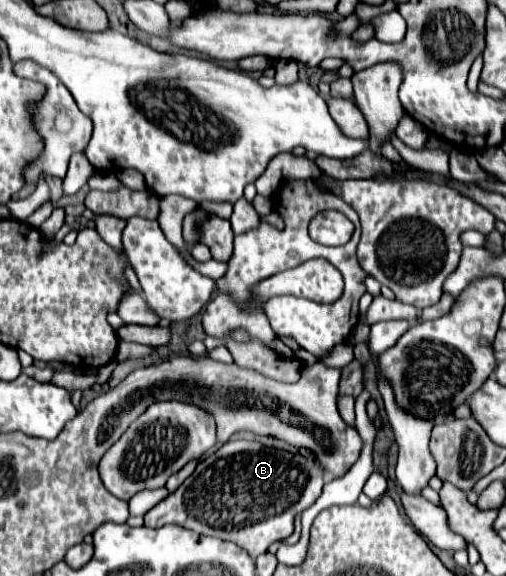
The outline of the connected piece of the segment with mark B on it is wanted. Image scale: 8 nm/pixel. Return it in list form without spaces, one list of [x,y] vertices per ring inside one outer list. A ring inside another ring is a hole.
[[[229,440],[209,458],[201,460],[187,478],[173,494],[161,500],[145,514],[147,528],[161,528],[165,524],[177,524],[187,530],[193,530],[203,536],[215,536],[227,542],[237,544],[243,548],[251,558],[261,556],[267,548],[293,534],[293,520],[297,514],[307,510],[319,496],[325,484],[325,476],[321,466],[315,460],[307,460],[299,454],[299,448],[273,448],[261,442],[245,442],[245,440]]]

